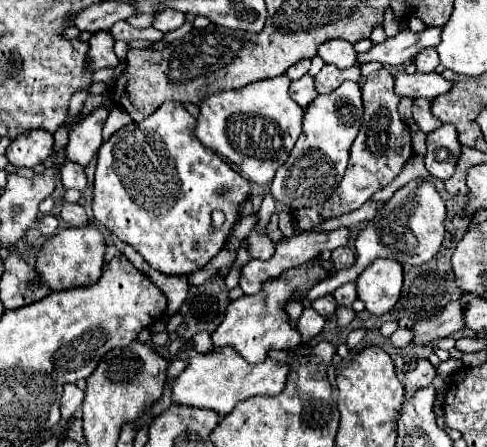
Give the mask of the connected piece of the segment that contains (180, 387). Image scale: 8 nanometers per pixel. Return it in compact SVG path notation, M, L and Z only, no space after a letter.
M188 347L186 355L188 355L188 365L176 377L176 383L172 387L172 403L176 405L210 409L210 411L216 411L220 417L224 417L236 407L236 403L256 397L256 395L274 397L282 393L286 385L288 365L278 363L270 357L258 365L250 365L242 361L242 357L234 353L234 349L218 349L216 353L202 355L196 349Z

